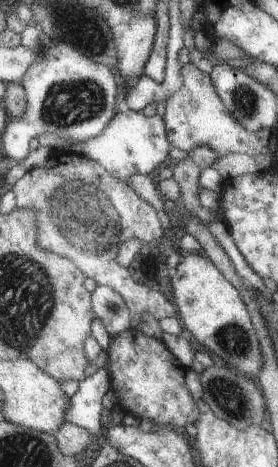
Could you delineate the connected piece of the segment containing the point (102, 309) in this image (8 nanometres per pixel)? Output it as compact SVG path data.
M97 285L92 295L96 315L111 337L131 328L130 310L117 291L107 285Z

